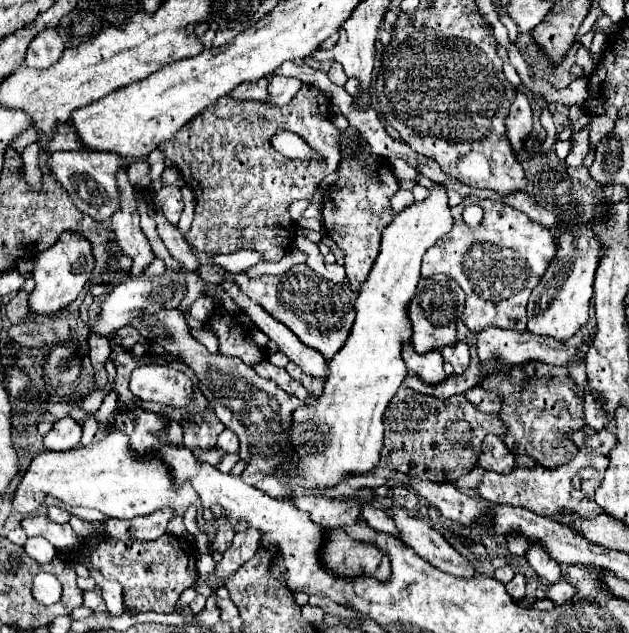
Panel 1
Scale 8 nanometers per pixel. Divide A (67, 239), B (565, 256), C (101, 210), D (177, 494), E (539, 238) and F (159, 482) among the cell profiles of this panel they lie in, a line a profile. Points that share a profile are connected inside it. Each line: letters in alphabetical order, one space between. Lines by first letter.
A
B
C
D F
E

